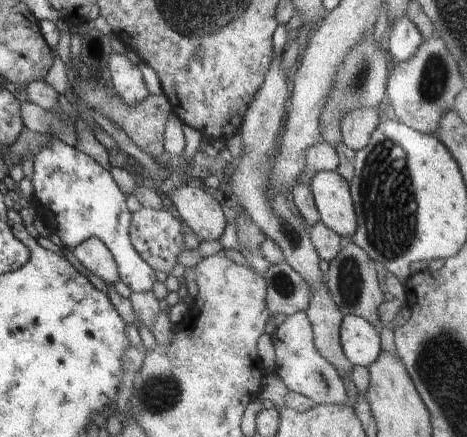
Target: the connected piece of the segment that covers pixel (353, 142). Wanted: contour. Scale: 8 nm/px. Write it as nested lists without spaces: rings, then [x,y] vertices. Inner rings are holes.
[[[376,107],[356,108],[346,112],[340,122],[343,144],[353,151],[366,148],[380,121]]]

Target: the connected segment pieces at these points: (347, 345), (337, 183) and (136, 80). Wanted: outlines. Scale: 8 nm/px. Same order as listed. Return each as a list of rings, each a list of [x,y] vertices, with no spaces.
[[[344,314],[340,325],[340,342],[352,364],[368,368],[384,348],[383,335],[364,318]]]
[[[320,171],[308,185],[321,221],[345,242],[354,236],[357,218],[349,181],[338,171]]]
[[[111,51],[109,70],[113,90],[128,106],[136,108],[140,102],[144,102],[150,96],[140,69],[134,66],[125,54]]]

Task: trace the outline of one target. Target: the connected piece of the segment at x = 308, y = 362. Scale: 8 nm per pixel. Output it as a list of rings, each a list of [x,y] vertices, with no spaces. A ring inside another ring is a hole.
[[[296,312],[292,316],[286,316],[286,320],[276,327],[276,332],[271,335],[271,338],[274,352],[276,352],[274,372],[282,378],[282,382],[290,391],[310,398],[316,405],[344,406],[348,404],[344,382],[338,370],[318,352],[312,324],[305,312]]]

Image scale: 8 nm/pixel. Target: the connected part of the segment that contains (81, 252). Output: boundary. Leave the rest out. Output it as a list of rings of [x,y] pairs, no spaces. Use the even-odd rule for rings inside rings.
[[[89,238],[86,242],[82,242],[76,248],[68,251],[74,254],[79,264],[88,268],[92,274],[96,274],[106,284],[114,284],[120,280],[114,256],[98,238]]]

